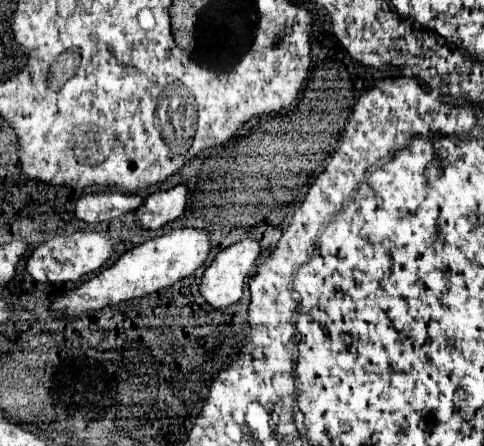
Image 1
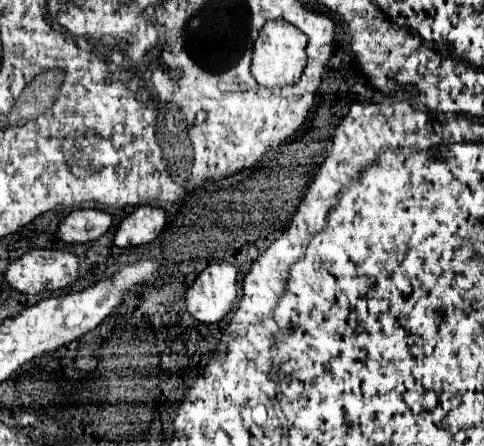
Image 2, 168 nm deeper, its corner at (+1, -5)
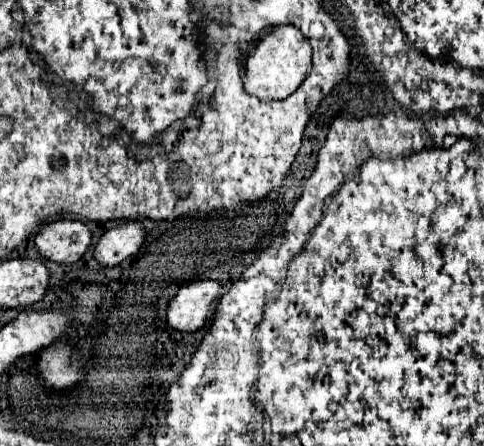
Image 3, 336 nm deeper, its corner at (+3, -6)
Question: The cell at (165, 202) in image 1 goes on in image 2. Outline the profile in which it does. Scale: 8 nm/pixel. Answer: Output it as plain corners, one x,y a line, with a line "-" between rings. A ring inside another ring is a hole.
139,206
129,216
125,216
113,234
113,246
143,246
157,238
165,226
165,212
153,206

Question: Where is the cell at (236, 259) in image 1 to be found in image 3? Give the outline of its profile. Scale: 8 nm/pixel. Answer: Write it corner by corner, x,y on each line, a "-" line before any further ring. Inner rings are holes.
199,279
183,285
169,303
167,323
185,333
203,329
219,295
221,283
215,279

